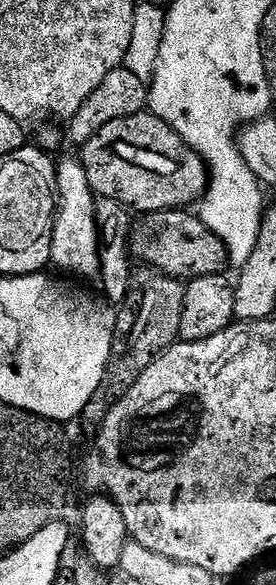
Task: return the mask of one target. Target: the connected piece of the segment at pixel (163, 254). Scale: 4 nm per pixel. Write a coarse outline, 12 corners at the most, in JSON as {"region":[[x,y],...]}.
{"region":[[190,210],[147,212],[131,257],[174,280],[221,276],[224,242]]}

